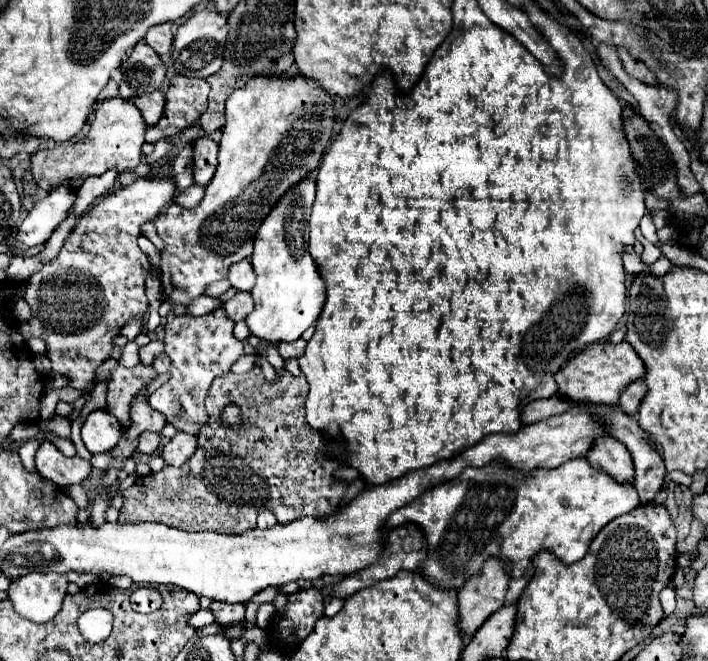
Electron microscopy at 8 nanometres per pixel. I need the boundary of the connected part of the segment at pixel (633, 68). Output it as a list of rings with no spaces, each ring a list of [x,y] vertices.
[[[619,47],[619,49],[617,49],[617,55],[619,55],[621,63],[623,63],[623,69],[625,69],[631,77],[639,79],[641,83],[655,85],[655,75],[653,75],[653,73],[651,73],[643,63],[641,63],[641,61],[633,59],[633,57],[627,53],[627,49],[625,49],[625,47]]]

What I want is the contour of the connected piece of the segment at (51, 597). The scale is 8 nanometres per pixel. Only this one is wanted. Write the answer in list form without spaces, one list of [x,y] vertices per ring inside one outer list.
[[[29,573],[13,579],[7,593],[21,617],[33,623],[47,623],[61,609],[67,593],[67,577],[57,573]]]

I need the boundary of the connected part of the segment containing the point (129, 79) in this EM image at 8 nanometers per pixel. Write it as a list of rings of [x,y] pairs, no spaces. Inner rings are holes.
[[[139,41],[123,61],[121,73],[119,95],[129,99],[159,89],[165,79],[165,63],[145,41]]]

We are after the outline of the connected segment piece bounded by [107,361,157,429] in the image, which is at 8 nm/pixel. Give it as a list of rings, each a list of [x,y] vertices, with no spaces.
[[[141,361],[127,369],[127,367],[117,367],[111,375],[111,381],[107,383],[107,411],[117,417],[123,429],[131,427],[129,411],[131,403],[137,397],[139,391],[147,389],[153,381],[157,379],[157,371],[153,371],[153,365],[143,365]]]

